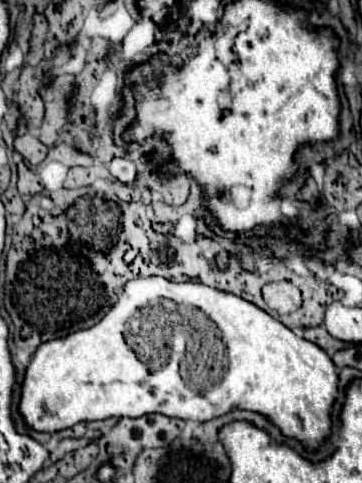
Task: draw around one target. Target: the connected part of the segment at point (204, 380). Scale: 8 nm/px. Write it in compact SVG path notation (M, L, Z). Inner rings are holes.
M138 277L122 287L116 305L110 307L110 311L102 317L100 323L92 325L90 329L74 331L60 339L50 339L38 347L22 383L20 413L24 415L28 427L36 431L54 433L66 427L74 427L82 421L96 421L108 417L142 417L146 413L162 413L168 417L204 423L232 409L248 409L266 415L274 425L280 427L286 437L294 437L302 441L308 449L316 449L332 431L330 409L336 399L336 393L338 373L328 353L316 343L298 337L292 329L270 317L254 303L202 283L172 283L162 277L146 279L144 287L144 277ZM152 299L172 299L178 305L200 309L202 315L208 317L208 321L200 321L200 329L196 329L196 335L200 339L194 341L194 347L188 345L188 333L174 329L168 335L154 335L156 341L148 335L144 355L140 355L138 349L134 349L126 341L122 331L126 331L132 319L144 313L142 309L150 307ZM152 353L158 353L160 357L154 357ZM182 363L186 363L186 375L180 369Z

